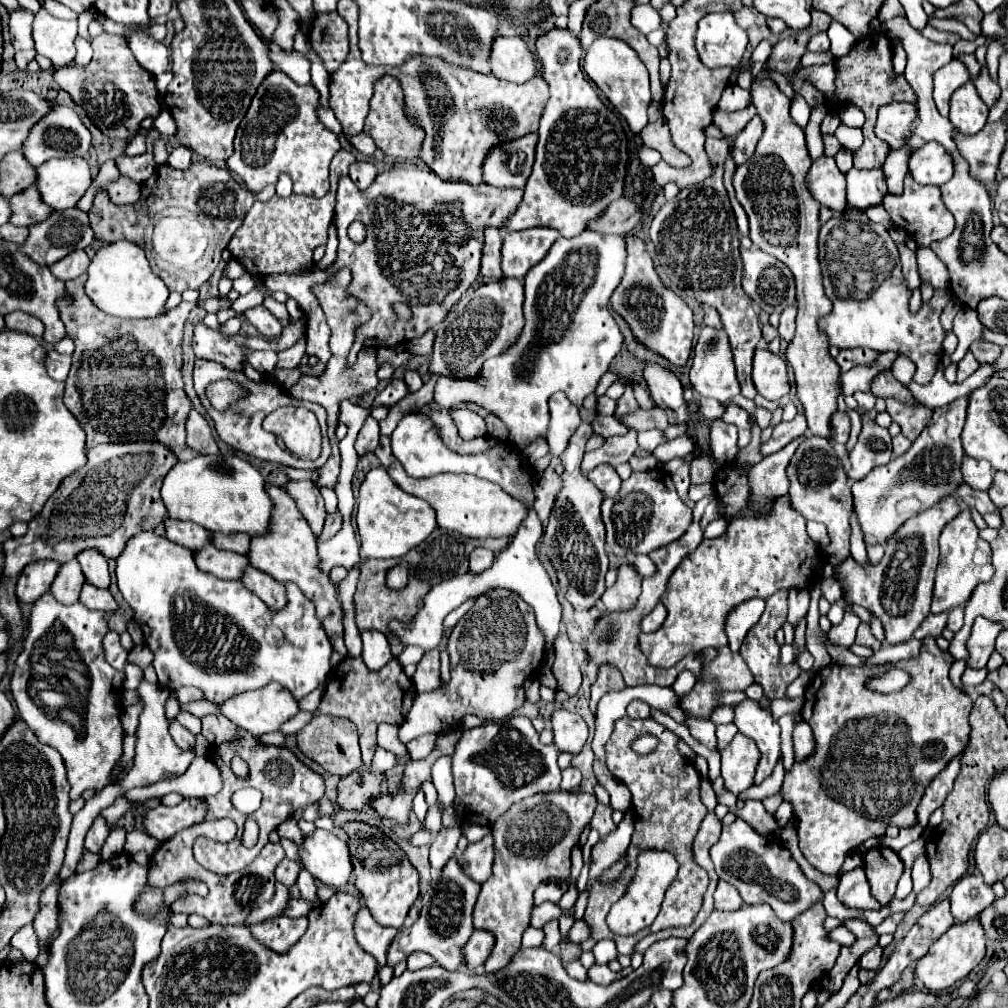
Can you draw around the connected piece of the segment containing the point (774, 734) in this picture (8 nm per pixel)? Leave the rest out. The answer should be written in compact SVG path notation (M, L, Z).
M745 699L735 707L735 725L741 733L751 737L761 751L755 773L755 785L759 785L773 773L773 767L781 759L781 729L779 725L773 725L773 717L751 699Z

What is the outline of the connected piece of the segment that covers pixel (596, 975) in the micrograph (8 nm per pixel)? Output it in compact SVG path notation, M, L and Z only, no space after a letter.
M593 965L589 969L589 979L599 983L599 985L607 985L607 983L613 983L615 979L619 979L619 977L625 977L629 971L631 971L631 967L621 969L621 971L611 971L607 965Z

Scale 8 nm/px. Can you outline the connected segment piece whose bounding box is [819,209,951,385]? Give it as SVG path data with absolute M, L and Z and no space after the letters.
M847 209L843 215L837 211L833 217L821 227L819 233L819 263L823 271L823 285L827 297L833 301L833 311L825 315L819 325L829 337L829 345L835 345L839 349L843 347L869 347L875 351L895 351L903 353L913 359L917 365L913 381L919 385L927 385L943 357L941 341L945 337L945 331L939 323L939 315L947 301L951 299L947 289L935 290L929 303L923 303L921 311L917 315L909 313L909 297L911 291L907 291L901 275L901 263L899 263L899 251L893 239L889 237L887 229L879 223L871 223L869 217L863 211Z

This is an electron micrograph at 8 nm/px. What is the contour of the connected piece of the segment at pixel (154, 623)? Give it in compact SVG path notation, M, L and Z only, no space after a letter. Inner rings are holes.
M143 531L127 541L125 549L117 557L115 575L119 591L123 593L129 607L135 611L133 619L139 621L143 629L145 643L155 653L153 667L157 671L159 683L171 691L183 685L193 685L205 693L205 699L221 705L233 695L249 689L259 689L269 681L277 681L287 687L299 701L309 695L323 679L327 679L331 671L331 639L327 639L327 633L319 623L315 605L303 595L303 591L295 583L285 583L287 605L275 611L267 607L253 591L247 591L241 581L223 581L213 575L201 573L195 567L193 553L187 547L181 547L153 531Z

